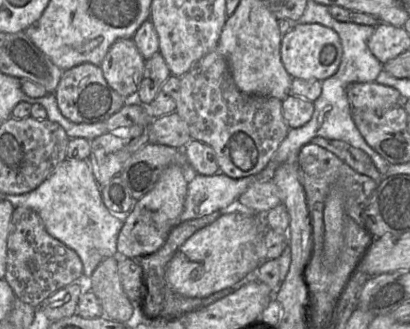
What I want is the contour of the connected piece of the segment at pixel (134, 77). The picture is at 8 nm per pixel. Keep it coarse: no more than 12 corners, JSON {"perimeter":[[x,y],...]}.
{"perimeter":[[133,38],[118,39],[100,67],[109,86],[132,100],[145,61]]}

